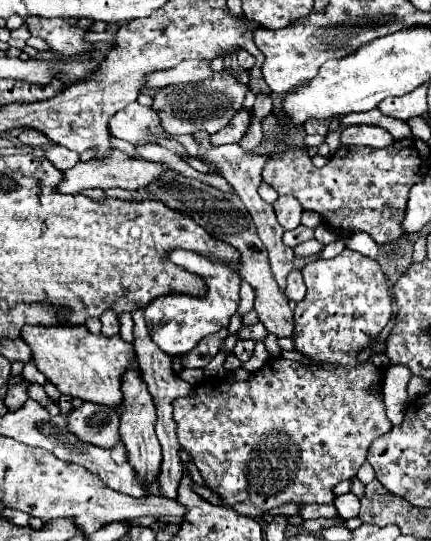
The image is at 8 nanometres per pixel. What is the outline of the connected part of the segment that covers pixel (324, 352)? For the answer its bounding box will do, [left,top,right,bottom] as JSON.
[173,248,393,518]

